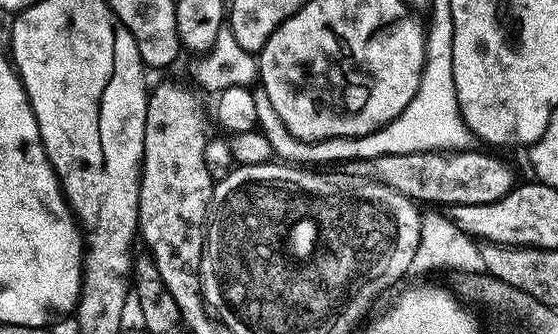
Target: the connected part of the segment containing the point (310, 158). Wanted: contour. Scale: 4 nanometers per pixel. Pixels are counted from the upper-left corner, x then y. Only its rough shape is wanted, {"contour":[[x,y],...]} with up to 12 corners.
{"contour":[[426,31],[416,97],[373,135],[285,141],[294,165],[461,151],[472,142],[454,84],[452,41]]}

